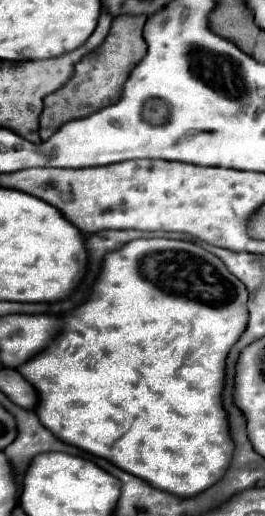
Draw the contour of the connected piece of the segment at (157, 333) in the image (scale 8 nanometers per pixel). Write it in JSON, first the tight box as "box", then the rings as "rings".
{"box":[19,239,249,497],"rings":[[[135,239],[127,245],[123,245],[119,251],[113,251],[105,257],[101,277],[95,283],[95,291],[91,299],[77,307],[63,323],[63,331],[57,335],[55,343],[43,351],[43,355],[37,355],[31,359],[31,363],[25,363],[19,367],[19,373],[25,375],[29,383],[35,383],[35,389],[39,391],[39,421],[53,431],[55,437],[61,437],[65,443],[71,443],[83,451],[89,451],[97,457],[103,457],[123,471],[151,483],[155,489],[167,491],[177,497],[195,497],[203,493],[205,489],[213,487],[221,475],[225,473],[231,453],[235,449],[235,443],[229,433],[229,419],[227,411],[223,409],[221,393],[225,385],[225,361],[231,351],[231,347],[239,341],[239,337],[245,333],[249,319],[247,311],[247,289],[245,285],[227,271],[227,267],[209,251],[195,243],[187,241],[175,241],[175,239]]]}

